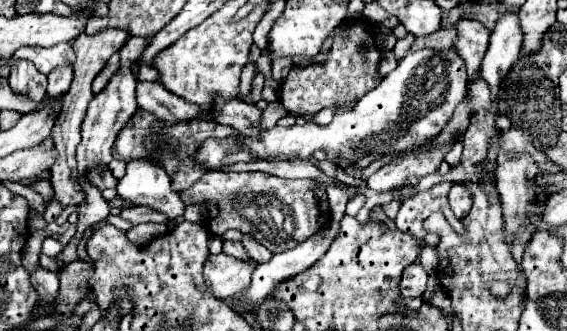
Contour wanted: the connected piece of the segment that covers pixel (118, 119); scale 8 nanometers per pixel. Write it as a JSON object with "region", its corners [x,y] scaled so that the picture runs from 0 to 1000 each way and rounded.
{"region":[[[226,115],[226,127],[219,133],[219,145],[212,151],[212,211],[201,224],[201,236],[190,248],[190,260],[166,290],[166,302],[155,320],[152,356],[145,369],[145,429],[141,429],[141,453],[134,459],[141,477],[141,502],[148,502],[148,514],[155,514],[166,495],[194,495],[198,471],[198,441],[201,423],[208,411],[208,399],[222,381],[222,369],[229,369],[229,356],[236,350],[236,338],[243,332],[240,314],[240,236],[229,218],[229,193],[240,187],[240,175],[247,175],[247,151],[254,139],[261,139],[265,115]]]}

